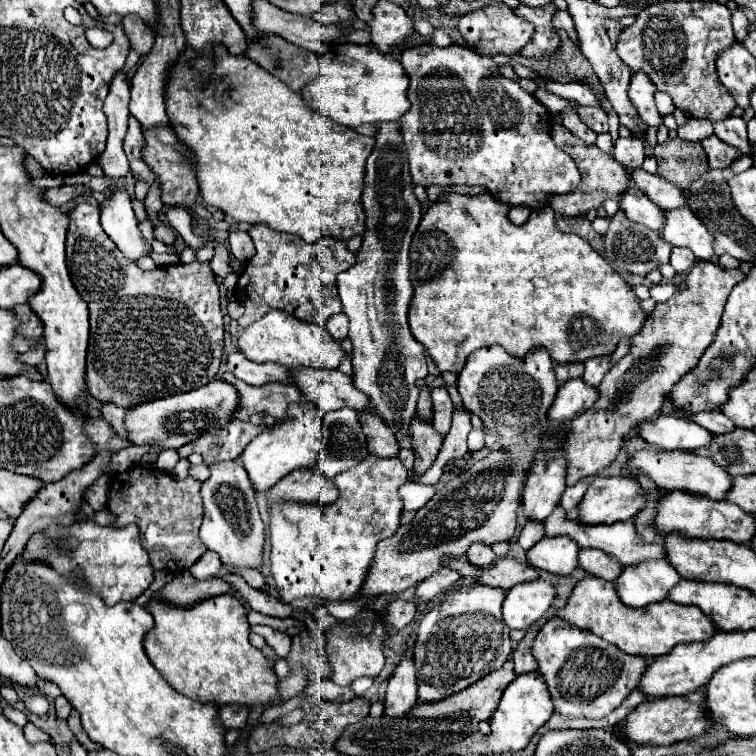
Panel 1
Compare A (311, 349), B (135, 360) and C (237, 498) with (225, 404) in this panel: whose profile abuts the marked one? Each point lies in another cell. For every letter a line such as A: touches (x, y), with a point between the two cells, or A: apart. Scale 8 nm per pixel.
A: apart
B: touches (173, 394)
C: apart

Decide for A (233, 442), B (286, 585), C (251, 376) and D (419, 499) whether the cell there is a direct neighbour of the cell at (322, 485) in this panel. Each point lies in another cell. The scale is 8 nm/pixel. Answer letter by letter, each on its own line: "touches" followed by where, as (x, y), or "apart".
A: apart
B: touches (293, 501)
C: apart
D: apart

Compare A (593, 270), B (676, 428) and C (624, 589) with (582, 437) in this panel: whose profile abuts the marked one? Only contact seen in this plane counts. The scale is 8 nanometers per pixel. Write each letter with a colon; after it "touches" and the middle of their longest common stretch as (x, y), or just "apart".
A: touches (641, 328)
B: touches (647, 420)
C: apart

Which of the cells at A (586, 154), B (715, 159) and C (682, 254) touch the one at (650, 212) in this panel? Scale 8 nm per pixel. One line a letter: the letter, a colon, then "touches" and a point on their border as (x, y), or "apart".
A: touches (624, 191)
B: apart
C: apart

